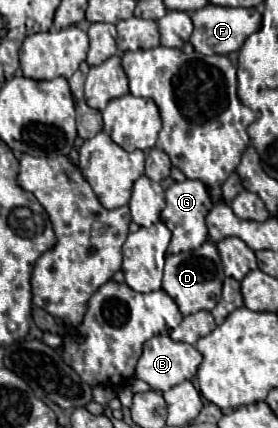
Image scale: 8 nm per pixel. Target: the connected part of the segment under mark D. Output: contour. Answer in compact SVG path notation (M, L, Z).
M206 242L200 248L190 250L190 252L166 256L162 288L172 296L172 300L178 304L178 308L184 316L190 316L200 310L212 310L220 300L222 282L224 282L224 270L222 270L218 250L212 242Z

